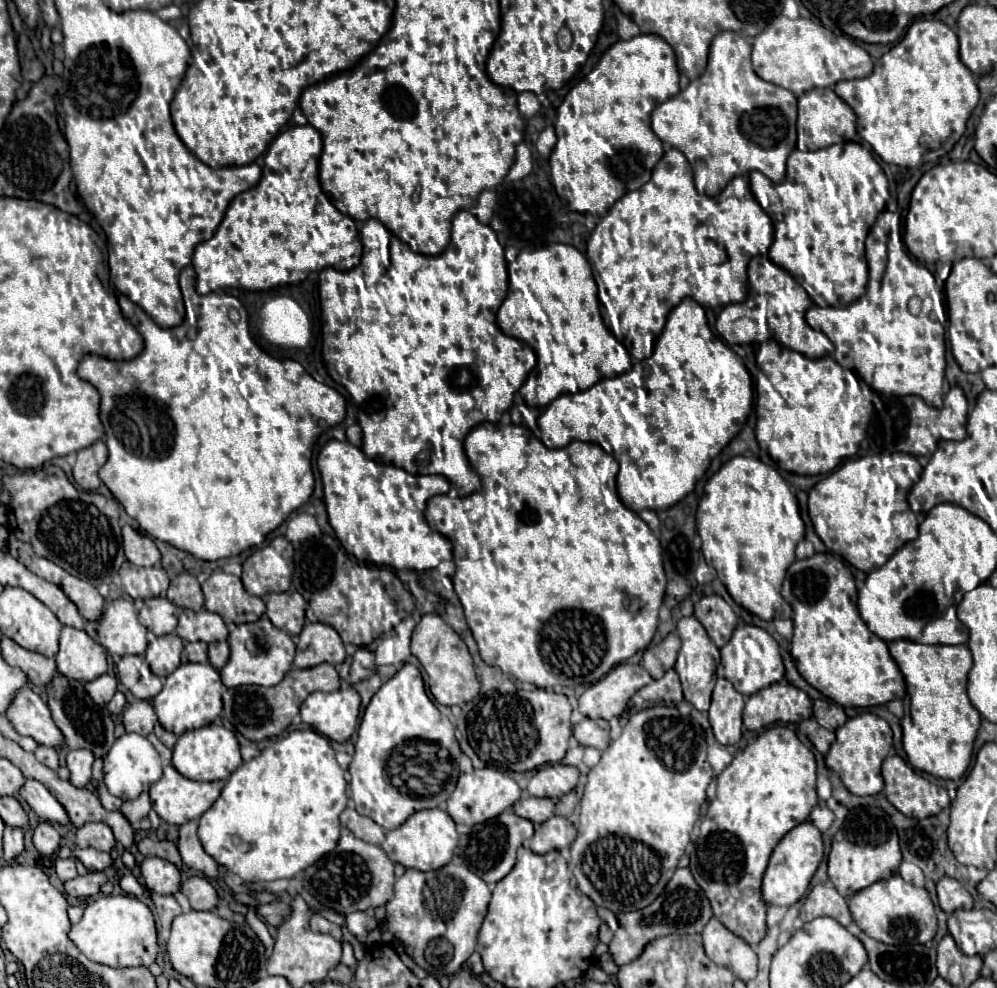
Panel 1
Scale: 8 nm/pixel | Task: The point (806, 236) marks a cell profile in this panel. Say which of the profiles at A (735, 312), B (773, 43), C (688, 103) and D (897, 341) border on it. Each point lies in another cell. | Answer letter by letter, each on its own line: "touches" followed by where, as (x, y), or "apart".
A: touches (793, 276)
B: apart
C: touches (771, 179)
D: touches (867, 270)

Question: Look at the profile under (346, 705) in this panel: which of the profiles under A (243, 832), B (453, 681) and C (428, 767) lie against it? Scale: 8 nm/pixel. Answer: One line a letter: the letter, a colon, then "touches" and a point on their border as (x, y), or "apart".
A: touches (315, 730)
B: apart
C: touches (359, 721)

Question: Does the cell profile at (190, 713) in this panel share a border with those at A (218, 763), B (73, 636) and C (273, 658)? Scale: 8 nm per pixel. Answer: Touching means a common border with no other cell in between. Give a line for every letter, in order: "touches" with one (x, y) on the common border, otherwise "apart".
A: touches (196, 728)
B: apart
C: touches (221, 679)

